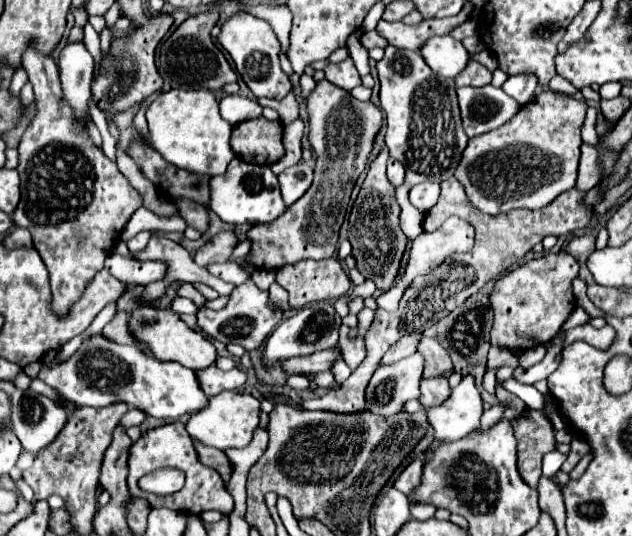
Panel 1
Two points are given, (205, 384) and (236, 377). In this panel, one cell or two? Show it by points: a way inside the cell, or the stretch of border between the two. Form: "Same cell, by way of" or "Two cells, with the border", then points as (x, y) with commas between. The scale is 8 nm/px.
Same cell, by way of (205, 383)

